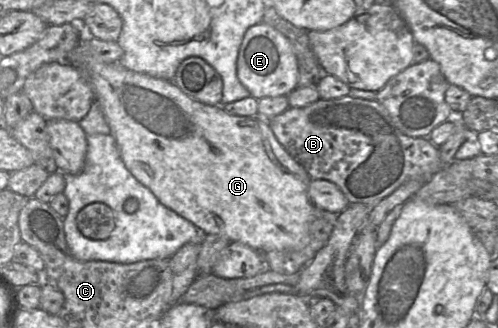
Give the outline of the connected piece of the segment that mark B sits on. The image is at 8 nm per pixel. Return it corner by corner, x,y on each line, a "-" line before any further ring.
344,96
331,100
319,99
318,101
302,108
288,108
282,114
268,119
268,125
277,141
289,153
289,155
304,168
311,179
327,180
334,183
342,191
350,204
362,203
369,207
375,207
381,200
391,195
406,182
417,180
428,183
436,174
445,168
441,162
439,147
435,146
428,137
413,138
403,134
394,124
386,108
377,100
366,100
351,96

